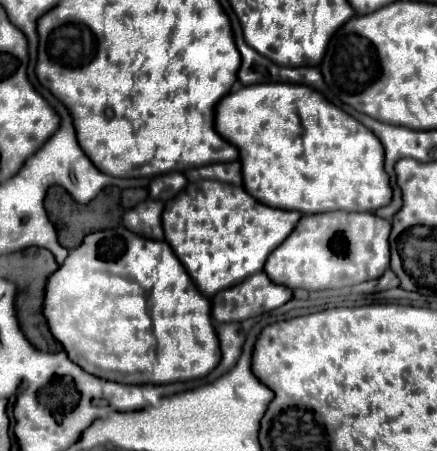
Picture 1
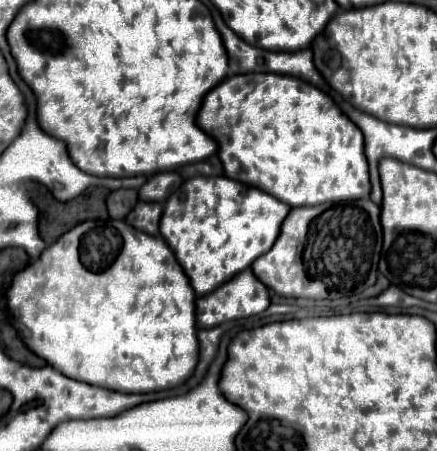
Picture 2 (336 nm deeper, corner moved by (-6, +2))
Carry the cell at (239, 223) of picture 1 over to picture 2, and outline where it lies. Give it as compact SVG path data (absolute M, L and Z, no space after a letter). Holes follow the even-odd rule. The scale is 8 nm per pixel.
M194 176L164 204L160 234L174 250L196 296L214 292L274 246L290 206L226 176Z

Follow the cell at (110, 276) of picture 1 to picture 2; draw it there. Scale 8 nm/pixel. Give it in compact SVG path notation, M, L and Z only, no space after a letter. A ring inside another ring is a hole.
M94 220L94 222L82 222L78 226L74 226L72 230L68 230L66 234L62 234L58 238L58 242L54 242L52 246L48 246L42 256L28 264L24 270L20 270L14 280L12 286L8 288L8 310L14 318L14 326L20 332L24 344L38 356L42 356L44 360L48 360L50 366L58 368L62 374L70 376L70 378L78 378L82 382L90 382L94 386L106 386L110 390L118 390L118 392L156 392L156 390L166 390L166 388L174 388L184 384L196 364L198 364L198 356L200 356L200 344L196 338L196 294L182 270L182 266L178 264L174 252L166 246L164 238L160 236L150 236L150 234L142 234L140 230L134 230L132 226L128 226L124 220Z

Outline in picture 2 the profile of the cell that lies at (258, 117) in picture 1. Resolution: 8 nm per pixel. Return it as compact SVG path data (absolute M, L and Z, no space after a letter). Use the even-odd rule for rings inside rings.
M236 74L204 98L198 126L218 142L228 178L260 188L288 206L346 202L370 194L362 132L316 86L284 74Z

